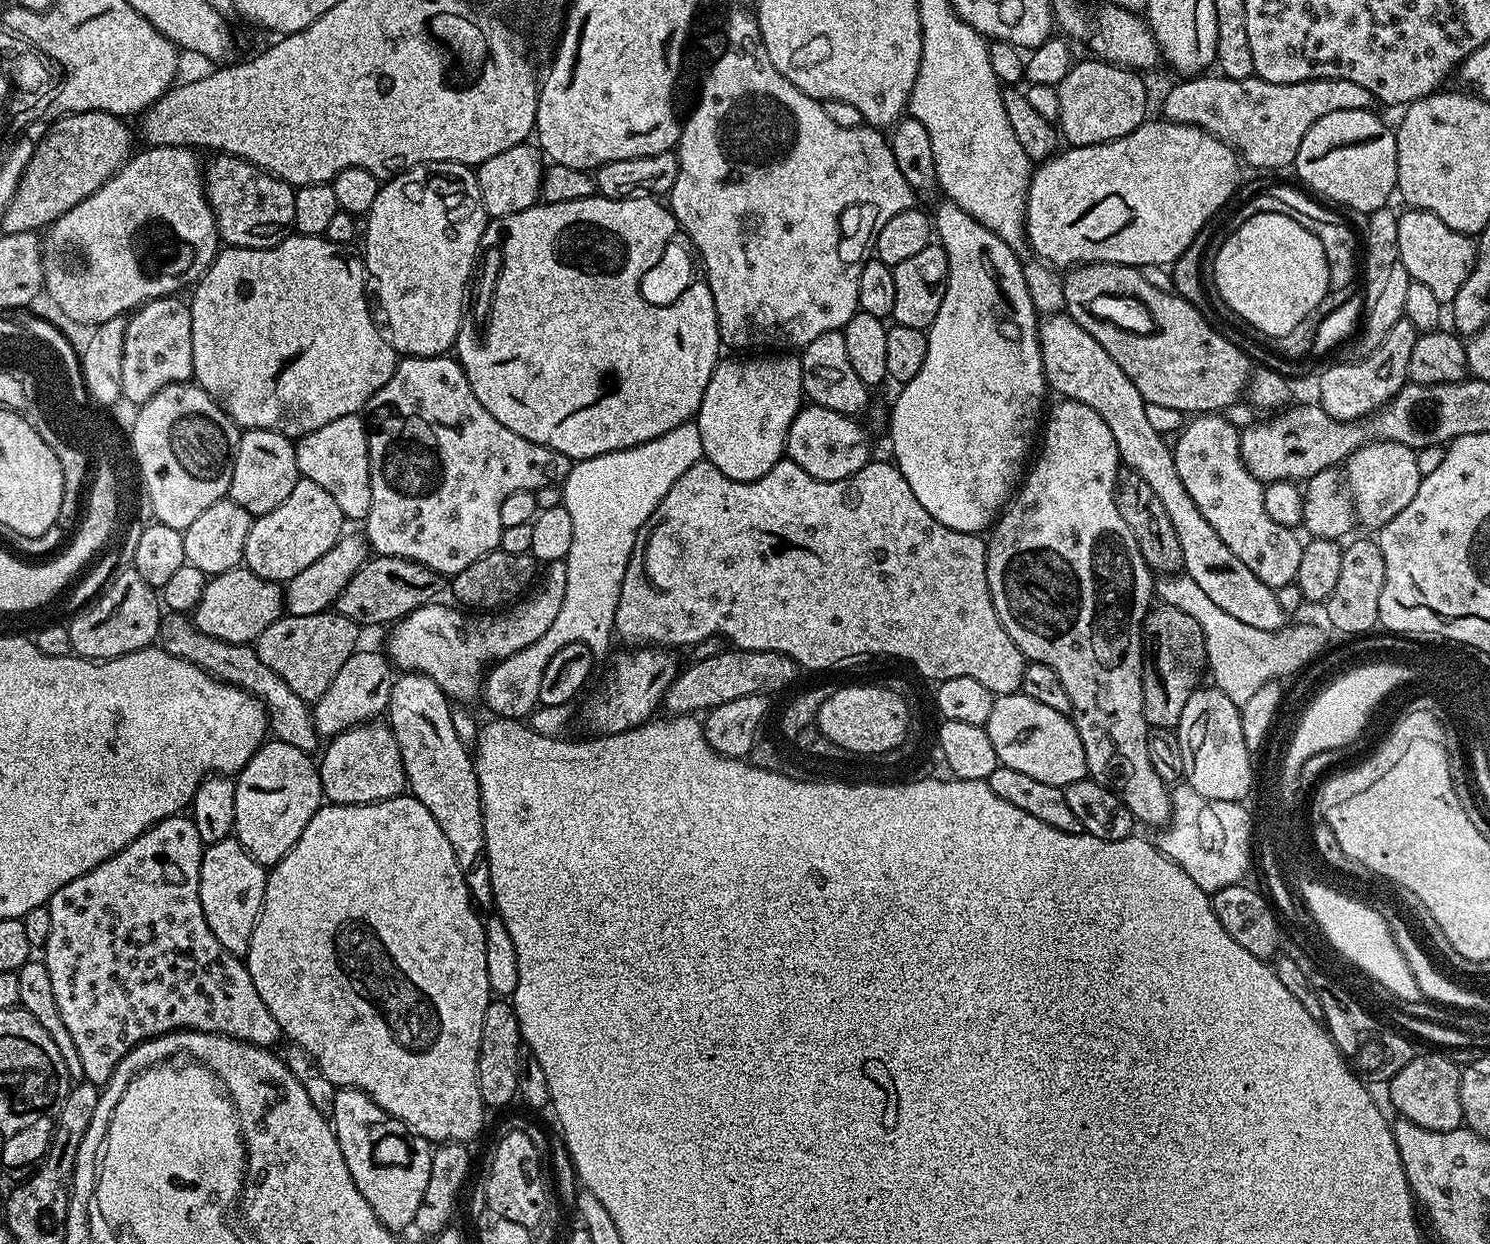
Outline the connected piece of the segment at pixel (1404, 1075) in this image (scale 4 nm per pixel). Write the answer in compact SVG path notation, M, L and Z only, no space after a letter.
M1430 1050L1425 1056L1413 1055L1412 1060L1392 1080L1387 1081L1388 1100L1396 1107L1397 1117L1414 1122L1426 1130L1454 1130L1464 1124L1460 1097L1461 1069L1448 1056Z

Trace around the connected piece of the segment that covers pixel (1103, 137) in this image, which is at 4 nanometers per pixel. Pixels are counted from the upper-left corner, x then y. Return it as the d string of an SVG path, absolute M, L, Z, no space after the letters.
M1087 58L1088 60L1077 59L1073 63L1072 68L1066 74L1066 78L1062 78L1062 82L1056 85L1056 93L1058 94L1058 114L1060 115L1058 121L1059 131L1062 133L1063 139L1064 136L1068 139L1067 143L1074 148L1081 148L1082 146L1094 146L1095 144L1108 144L1112 140L1117 140L1122 138L1126 134L1130 134L1133 130L1136 129L1139 124L1144 123L1146 119L1146 113L1144 111L1148 108L1148 88L1144 85L1143 75L1137 74L1133 69L1122 68L1118 64L1110 64L1107 60L1101 60L1099 58Z

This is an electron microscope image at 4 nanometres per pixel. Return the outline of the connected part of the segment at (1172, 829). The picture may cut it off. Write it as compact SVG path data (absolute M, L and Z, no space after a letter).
M1180 782L1171 789L1172 814L1168 817L1168 823L1163 825L1164 832L1158 839L1158 847L1165 856L1176 863L1179 868L1186 870L1194 882L1203 892L1209 894L1222 890L1226 886L1234 886L1245 879L1248 867L1254 864L1254 841L1251 838L1252 812L1244 809L1245 806L1238 800L1219 800L1218 798L1206 798L1198 794L1186 782Z

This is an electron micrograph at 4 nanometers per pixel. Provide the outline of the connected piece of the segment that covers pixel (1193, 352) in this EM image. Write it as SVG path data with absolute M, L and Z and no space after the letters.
M1081 264L1073 267L1063 277L1063 281L1067 315L1071 316L1074 322L1078 322L1078 326L1082 326L1082 330L1086 330L1086 334L1090 334L1090 338L1094 338L1094 342L1098 342L1098 346L1102 346L1102 350L1106 350L1106 354L1110 354L1110 358L1114 358L1114 362L1118 362L1118 366L1122 366L1126 378L1130 378L1130 382L1134 382L1134 386L1138 386L1138 394L1142 394L1145 404L1153 409L1169 408L1172 412L1220 414L1245 395L1250 379L1248 356L1243 352L1245 349L1241 345L1231 344L1226 338L1222 338L1222 334L1218 334L1218 330L1214 330L1214 326L1210 326L1210 322L1206 322L1206 318L1202 318L1202 314L1198 314L1198 310L1194 310L1194 306L1190 306L1190 302L1186 302L1181 296L1176 295L1175 291L1163 292L1150 286L1150 282L1146 282L1146 278L1142 278L1139 267L1130 264Z

